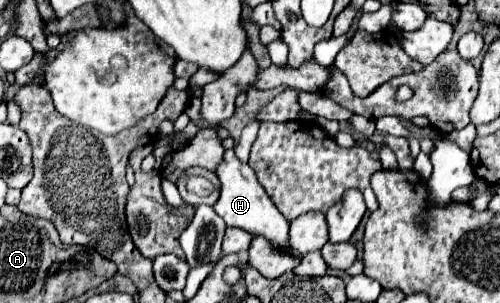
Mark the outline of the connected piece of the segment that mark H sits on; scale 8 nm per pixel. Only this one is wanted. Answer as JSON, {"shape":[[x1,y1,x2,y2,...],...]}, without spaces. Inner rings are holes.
{"shape":[[227,149,214,173,218,175,218,181,220,181,220,199,216,201,214,211,228,223,228,227,240,227,252,235,262,235,270,239,272,245,280,249,288,249,290,225,284,219,284,215,280,215,276,205,268,199,264,187,260,187,252,167,246,163,240,163,238,157,234,155,234,149]]}

